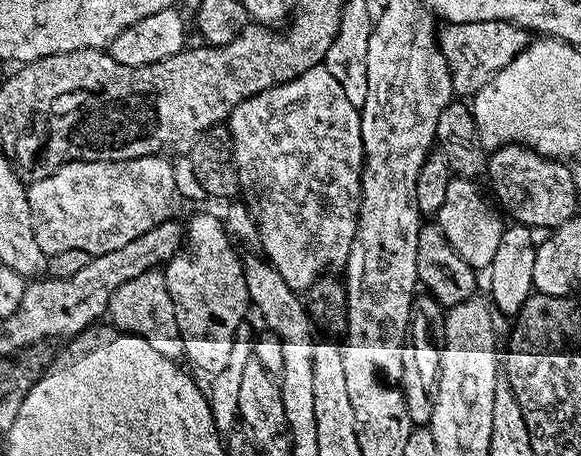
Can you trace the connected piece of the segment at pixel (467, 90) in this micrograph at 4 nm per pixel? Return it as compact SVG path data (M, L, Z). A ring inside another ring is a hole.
M506 21L458 22L445 24L438 40L452 76L452 92L457 98L471 99L502 67L506 67L530 44L530 33Z

